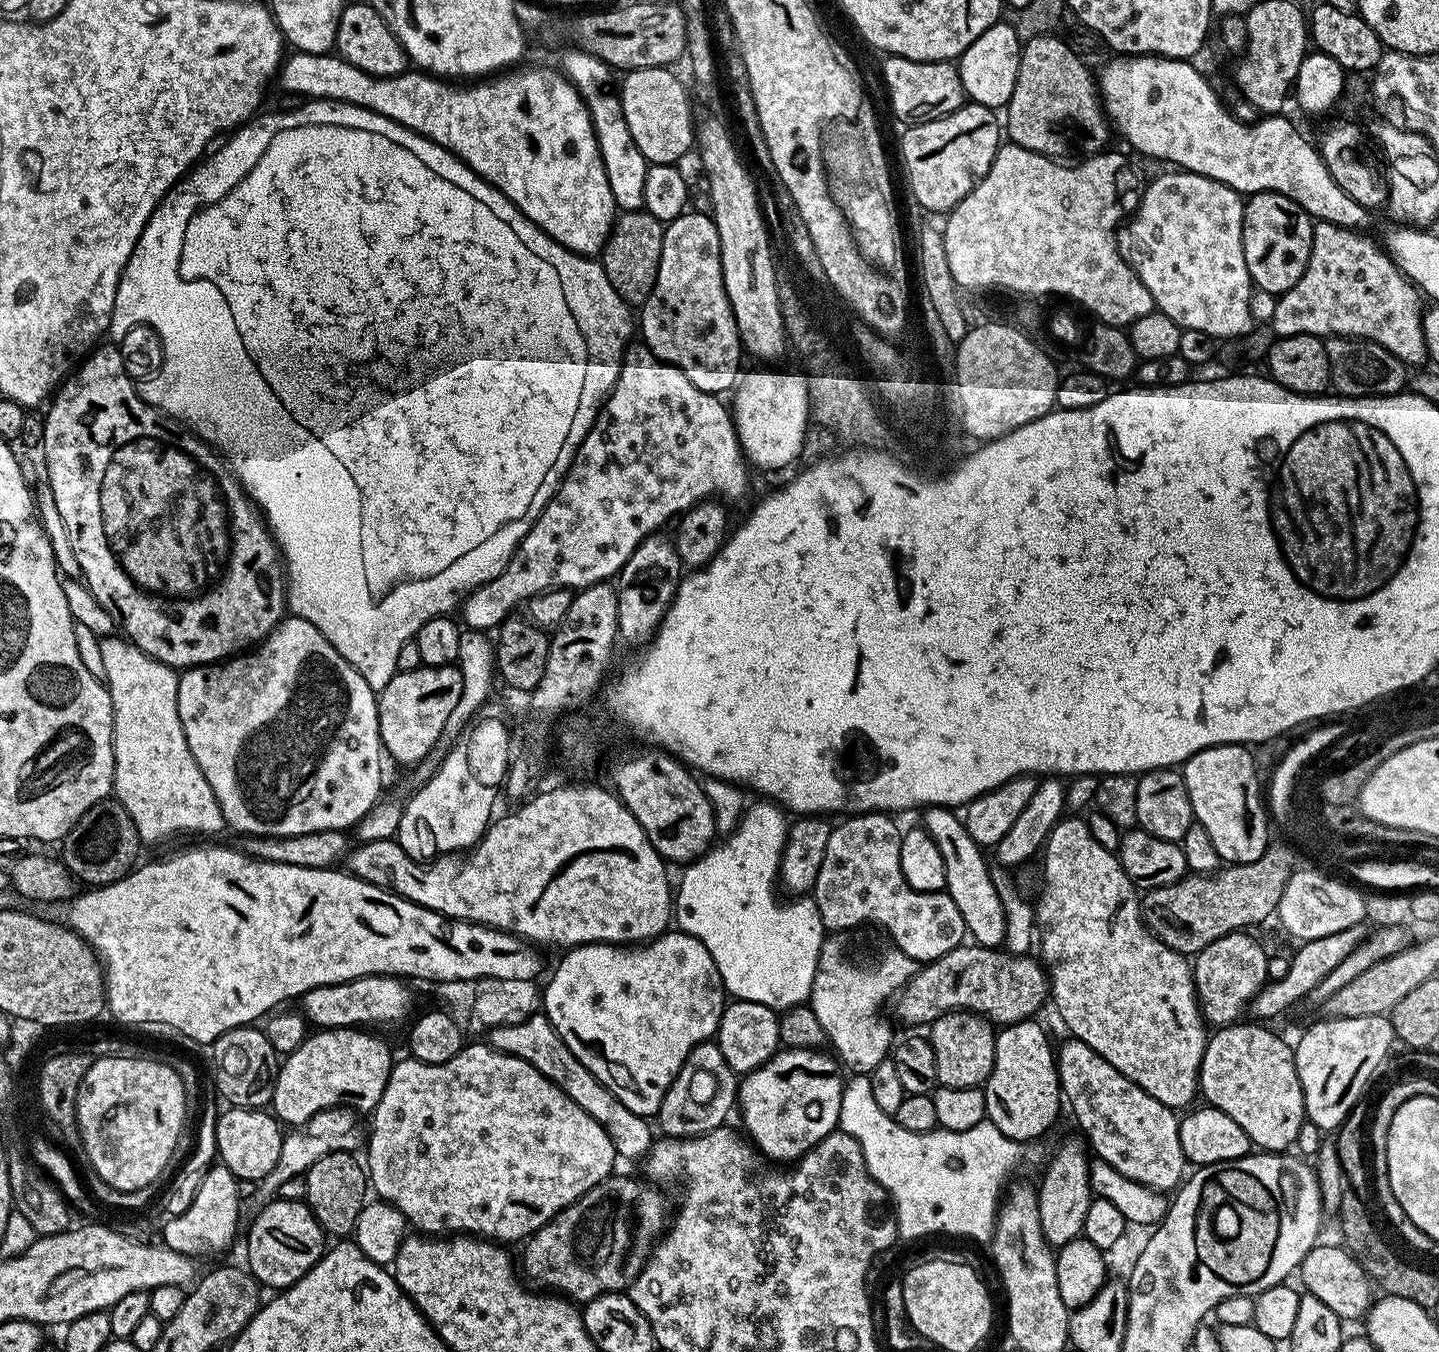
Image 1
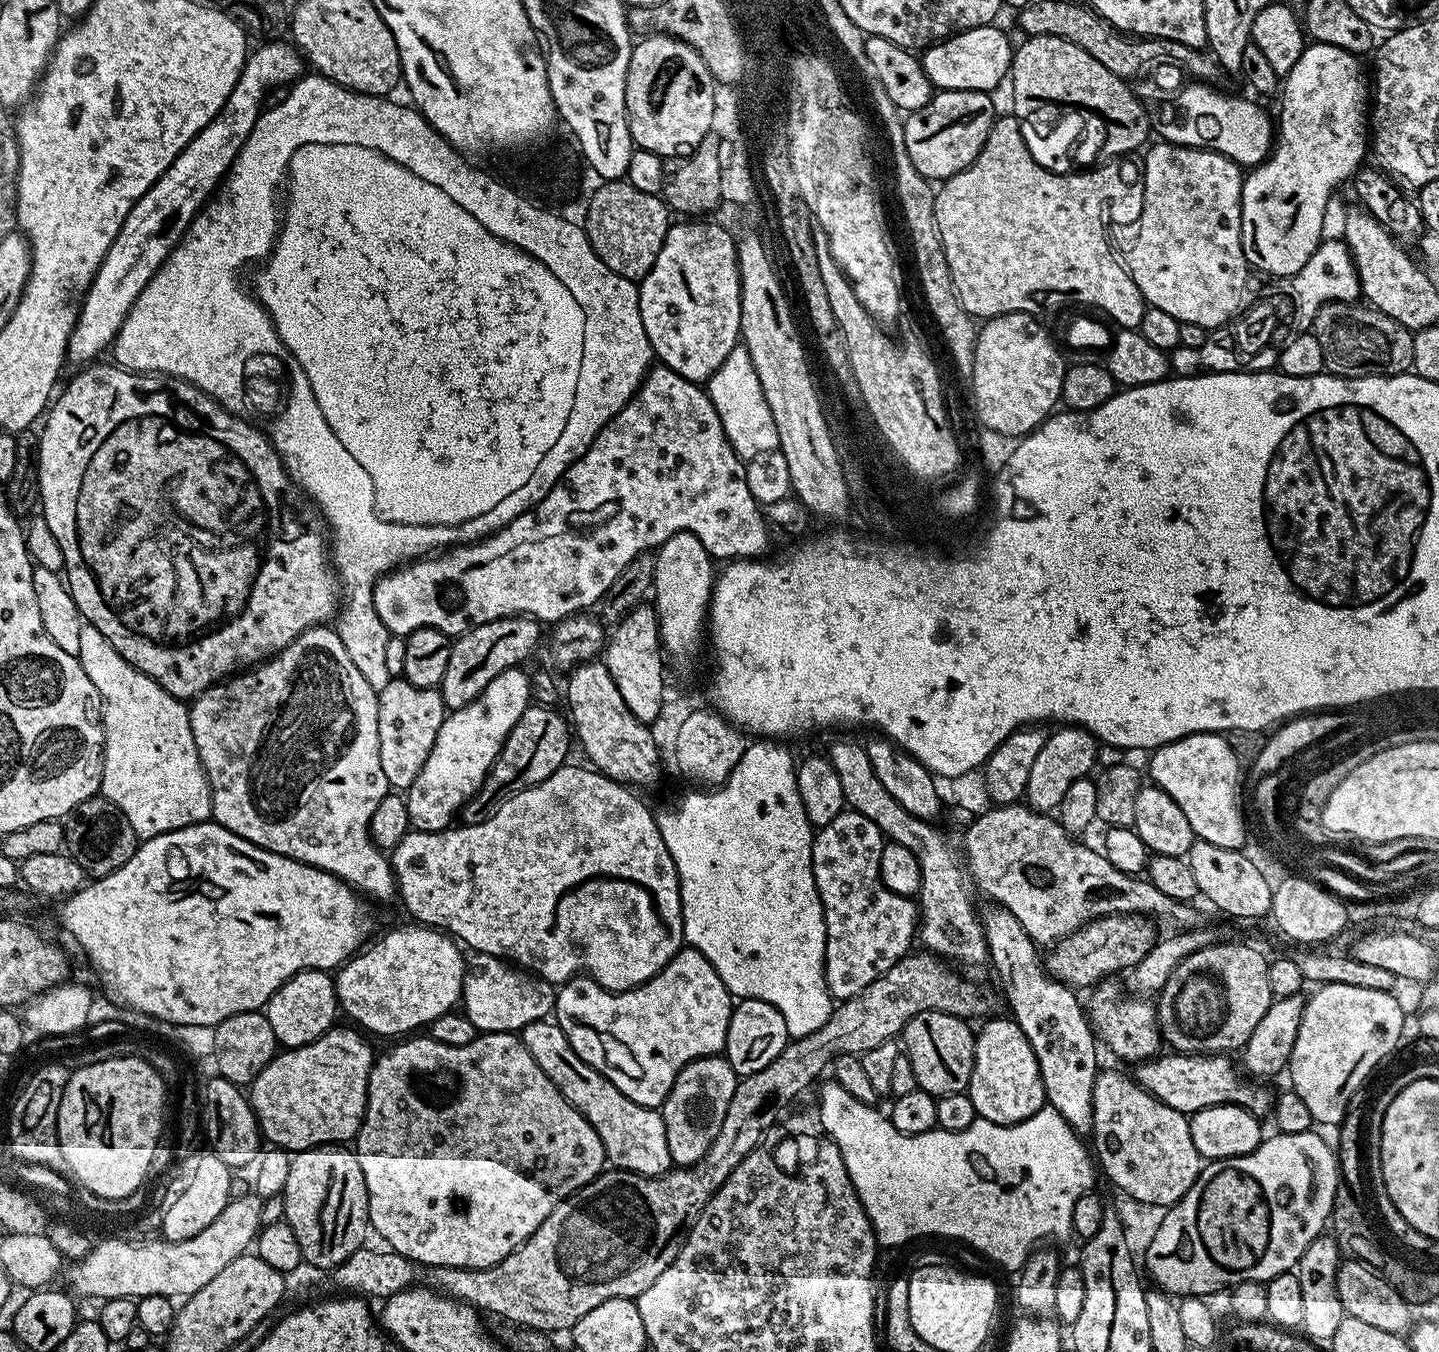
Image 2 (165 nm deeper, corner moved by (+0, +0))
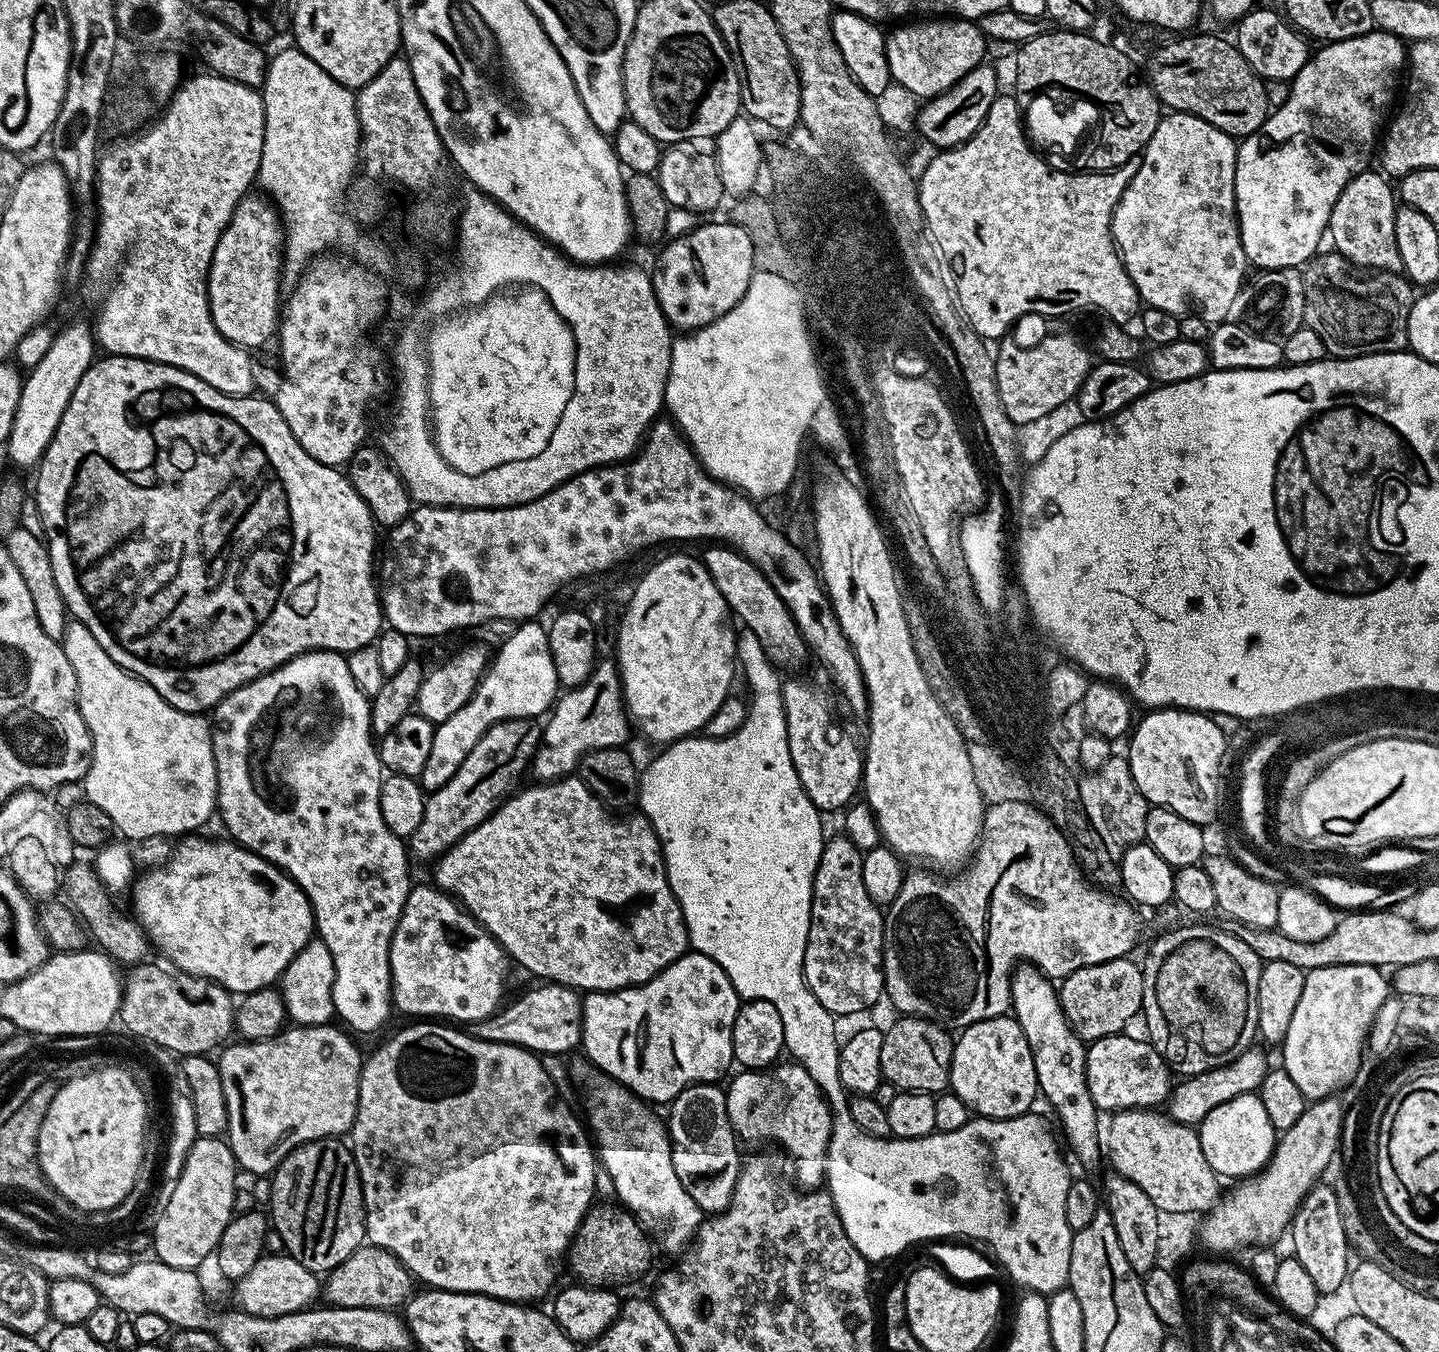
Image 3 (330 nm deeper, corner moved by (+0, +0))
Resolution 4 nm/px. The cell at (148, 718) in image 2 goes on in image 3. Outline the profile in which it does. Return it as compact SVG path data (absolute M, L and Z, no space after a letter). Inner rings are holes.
M69 619L66 630L64 631L64 653L66 658L70 658L70 666L74 666L74 674L76 675L76 684L79 687L77 702L83 721L86 722L88 734L92 737L92 763L88 766L88 772L84 775L82 785L86 800L109 815L113 829L117 833L120 832L125 841L132 840L148 840L151 836L176 836L183 837L185 834L195 833L200 827L207 822L211 816L217 811L216 803L216 763L214 762L214 750L212 749L212 730L209 721L203 715L195 712L183 712L174 706L170 706L170 702L166 702L166 698L162 698L162 694L158 694L158 690L154 690L154 686L150 686L145 680L139 680L138 677L127 672L122 666L118 666L110 658L110 654L106 654L106 650L102 650L102 646L98 646L98 638L94 638L94 634L90 634L90 630L86 630L86 626L82 626L82 622Z

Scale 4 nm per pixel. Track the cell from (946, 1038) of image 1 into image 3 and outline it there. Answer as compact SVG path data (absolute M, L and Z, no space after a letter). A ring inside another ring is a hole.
M901 1015L884 1032L882 1074L901 1092L939 1094L949 1087L953 1037L949 1029L917 1016Z

